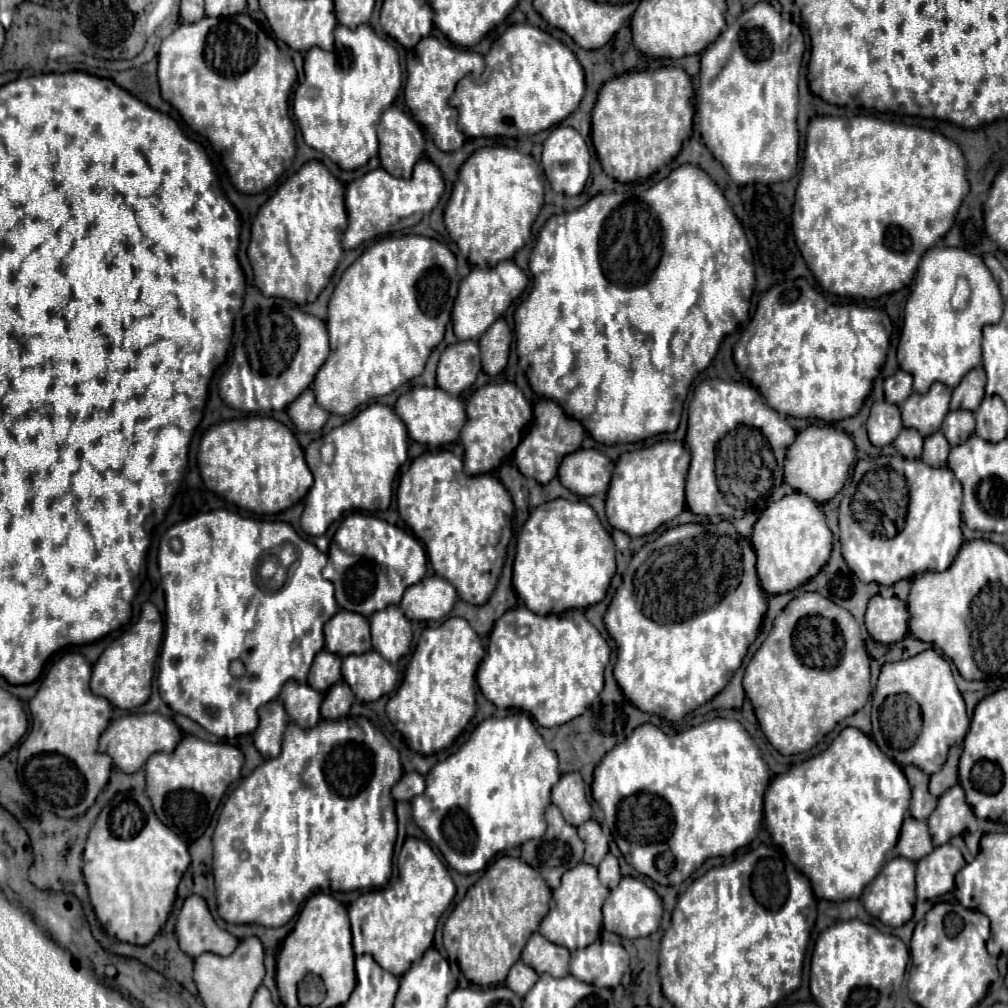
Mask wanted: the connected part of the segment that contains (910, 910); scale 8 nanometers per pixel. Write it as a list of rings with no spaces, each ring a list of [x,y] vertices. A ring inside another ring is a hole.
[[[891,858],[883,870],[879,872],[879,876],[871,882],[869,890],[863,896],[863,906],[865,910],[881,920],[885,926],[891,928],[899,928],[913,918],[914,908],[916,902],[915,888],[916,888],[916,863],[907,858]]]

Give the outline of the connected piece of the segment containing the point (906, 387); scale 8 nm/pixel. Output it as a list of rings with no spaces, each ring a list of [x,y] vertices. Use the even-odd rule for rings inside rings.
[[[897,370],[889,380],[885,380],[883,388],[887,402],[903,404],[903,400],[907,400],[907,396],[913,392],[913,376],[903,370]]]

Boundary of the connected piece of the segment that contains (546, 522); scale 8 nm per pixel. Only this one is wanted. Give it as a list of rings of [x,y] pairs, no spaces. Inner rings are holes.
[[[557,498],[531,510],[517,538],[513,588],[531,612],[561,614],[569,608],[587,610],[601,602],[615,574],[615,544],[587,502]]]

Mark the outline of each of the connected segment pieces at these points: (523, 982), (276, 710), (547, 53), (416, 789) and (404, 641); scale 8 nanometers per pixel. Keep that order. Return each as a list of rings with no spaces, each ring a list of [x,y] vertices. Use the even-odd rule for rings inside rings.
[[[521,960],[513,964],[513,968],[509,970],[509,976],[505,980],[507,988],[511,988],[517,996],[525,996],[529,992],[529,988],[539,980],[537,972],[533,968],[527,968],[527,964],[523,964]]]
[[[273,700],[259,708],[259,726],[255,730],[255,748],[263,758],[275,758],[281,752],[281,740],[287,726],[287,714],[281,700]]]
[[[531,24],[509,26],[503,36],[493,42],[491,50],[485,56],[485,64],[485,72],[479,76],[465,76],[457,84],[457,90],[451,98],[451,106],[459,114],[457,126],[467,138],[505,136],[519,139],[537,134],[541,130],[557,126],[561,120],[571,116],[579,108],[579,102],[585,94],[585,74],[575,54],[551,34]]]
[[[419,772],[403,774],[403,778],[393,786],[395,800],[411,800],[425,790],[425,778]]]
[[[387,606],[375,612],[371,618],[371,636],[375,640],[375,652],[379,652],[387,662],[395,664],[411,648],[411,624],[399,610],[399,606]]]

